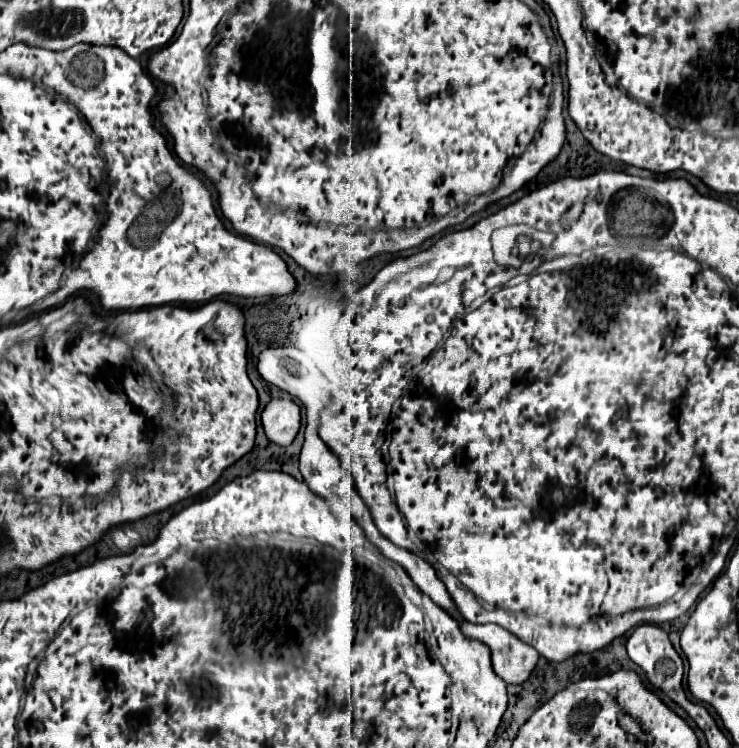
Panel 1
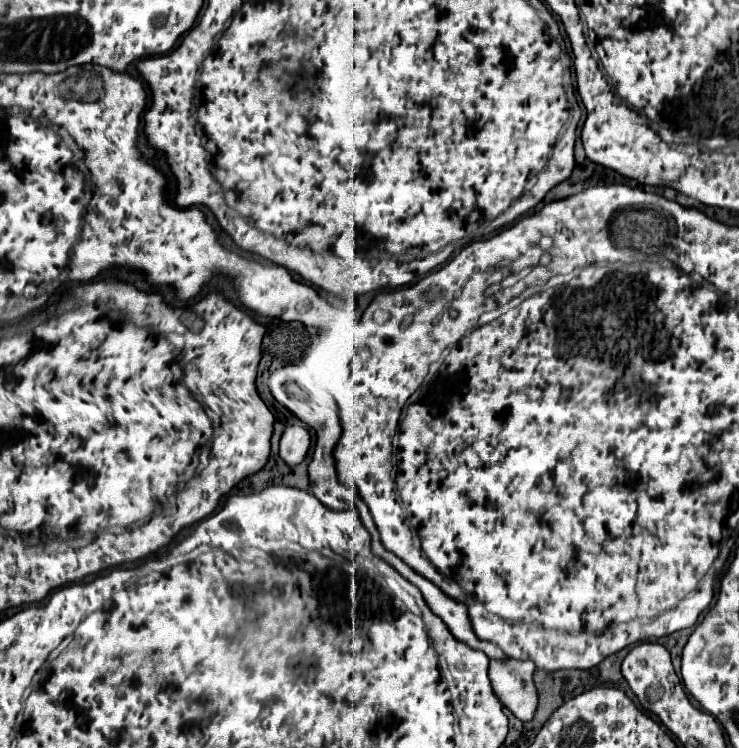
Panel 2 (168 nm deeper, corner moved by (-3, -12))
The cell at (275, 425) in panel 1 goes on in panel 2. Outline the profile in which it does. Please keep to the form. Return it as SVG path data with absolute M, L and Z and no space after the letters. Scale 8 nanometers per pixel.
M287 426L283 436L281 436L281 446L279 446L279 456L285 460L289 466L297 466L305 460L307 452L311 448L311 436L307 428L303 426Z

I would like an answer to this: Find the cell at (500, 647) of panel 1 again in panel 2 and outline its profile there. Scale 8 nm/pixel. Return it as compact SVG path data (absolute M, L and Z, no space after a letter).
M509 658L507 664L495 664L491 660L489 678L493 690L501 698L501 702L513 712L513 716L521 722L529 722L535 716L537 708L537 690L533 686L535 664L521 662Z

